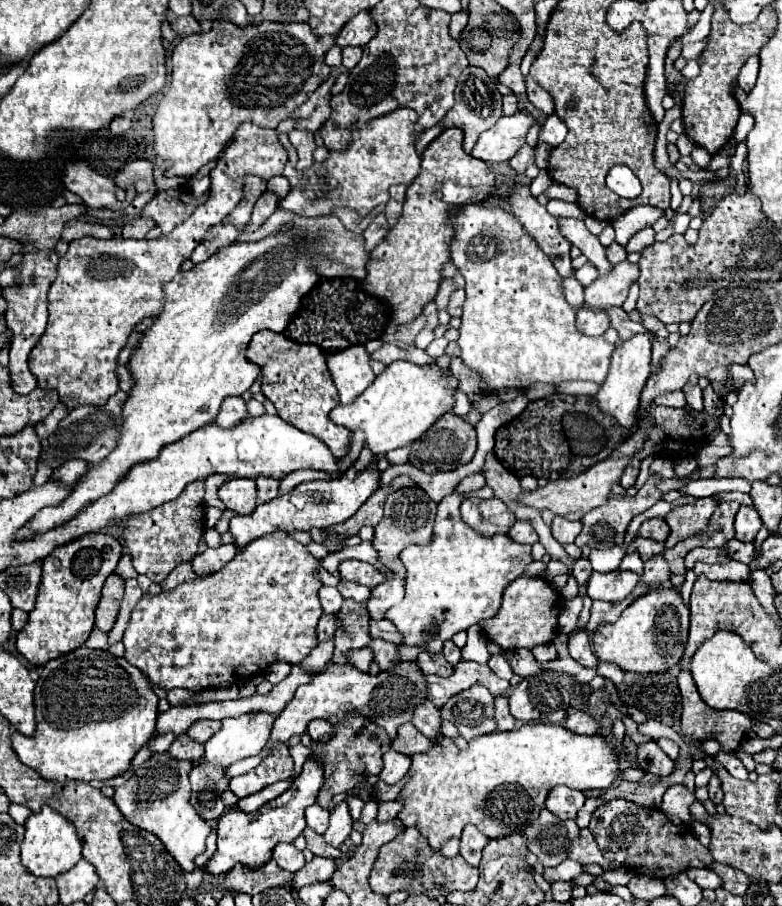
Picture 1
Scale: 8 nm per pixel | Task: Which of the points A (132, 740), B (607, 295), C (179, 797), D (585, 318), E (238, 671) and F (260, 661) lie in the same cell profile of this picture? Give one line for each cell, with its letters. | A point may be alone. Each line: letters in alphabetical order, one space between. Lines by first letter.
A
B
C
D
E F

